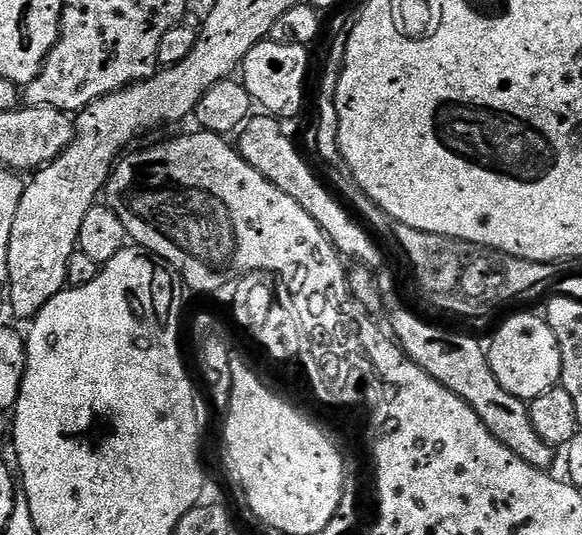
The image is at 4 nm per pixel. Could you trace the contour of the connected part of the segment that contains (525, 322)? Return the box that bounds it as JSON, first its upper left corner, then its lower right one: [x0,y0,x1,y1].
[488,312,562,402]

